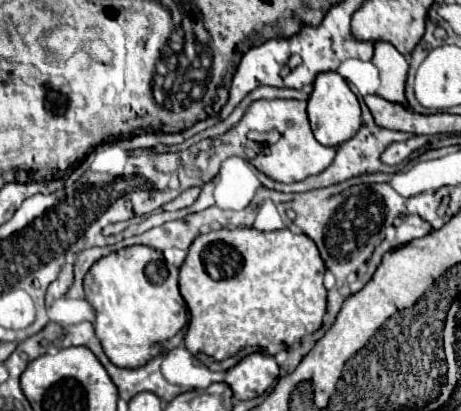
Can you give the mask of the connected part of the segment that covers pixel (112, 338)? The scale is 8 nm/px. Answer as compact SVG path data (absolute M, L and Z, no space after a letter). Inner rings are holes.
M130 246L100 258L86 274L84 290L96 310L96 336L110 362L120 368L146 366L162 354L158 346L188 324L188 308L178 292L178 268L168 268L162 252L148 246Z

